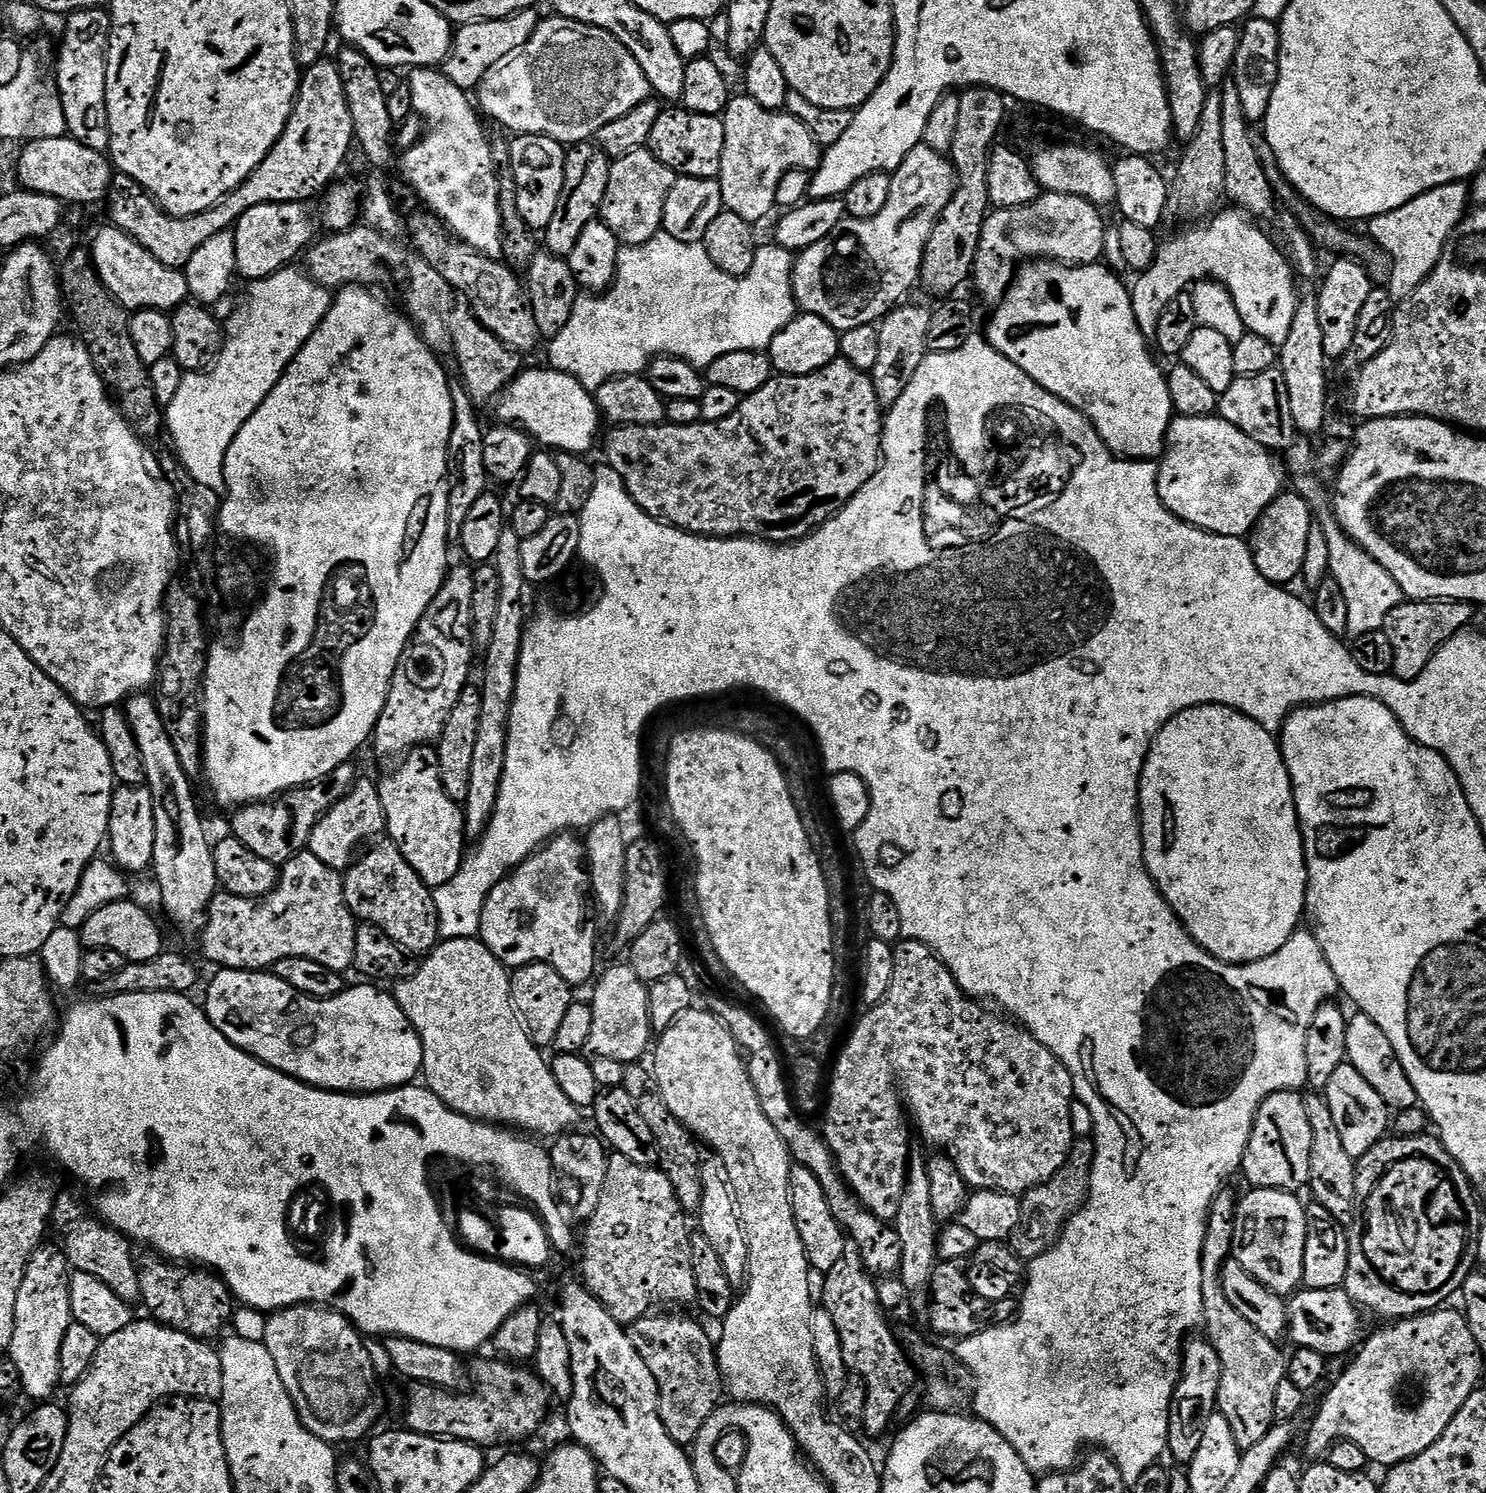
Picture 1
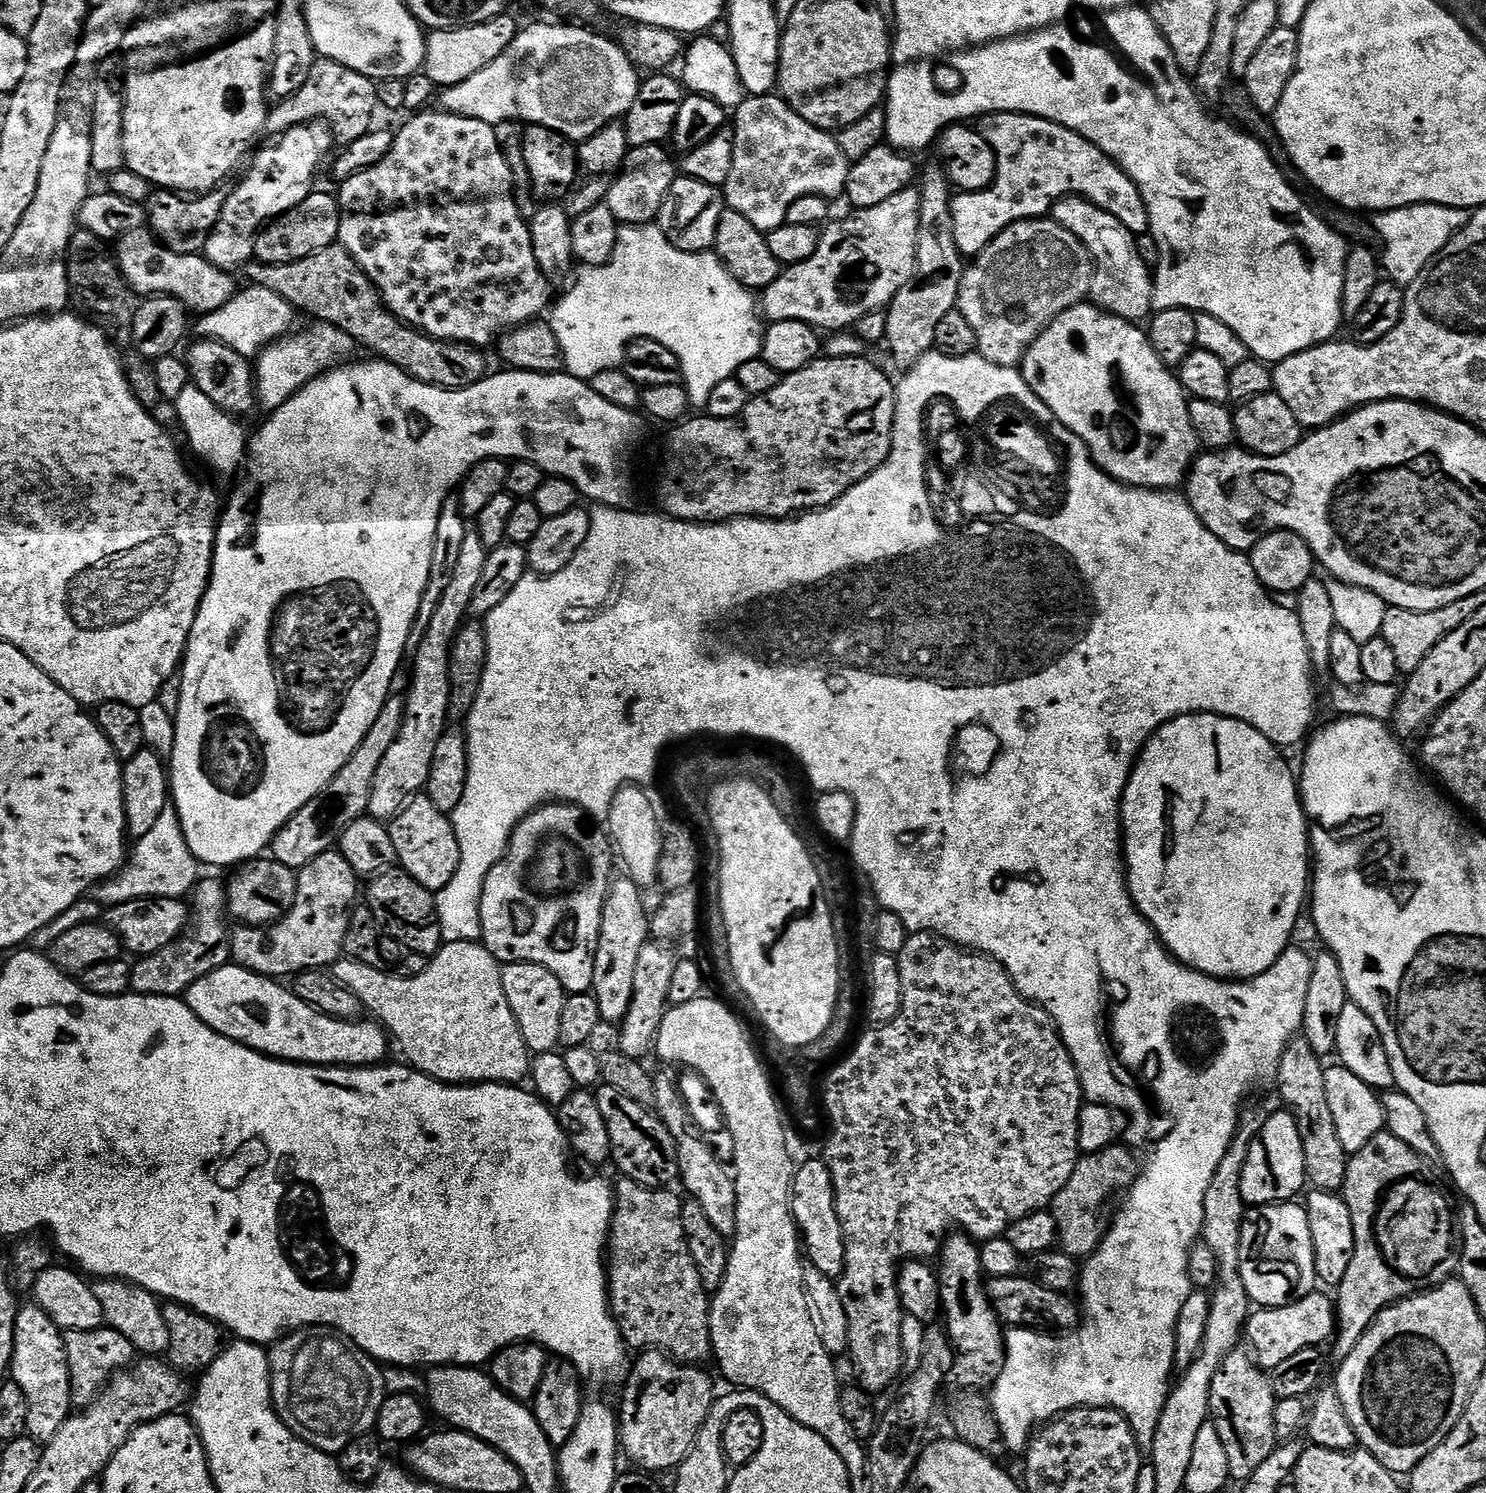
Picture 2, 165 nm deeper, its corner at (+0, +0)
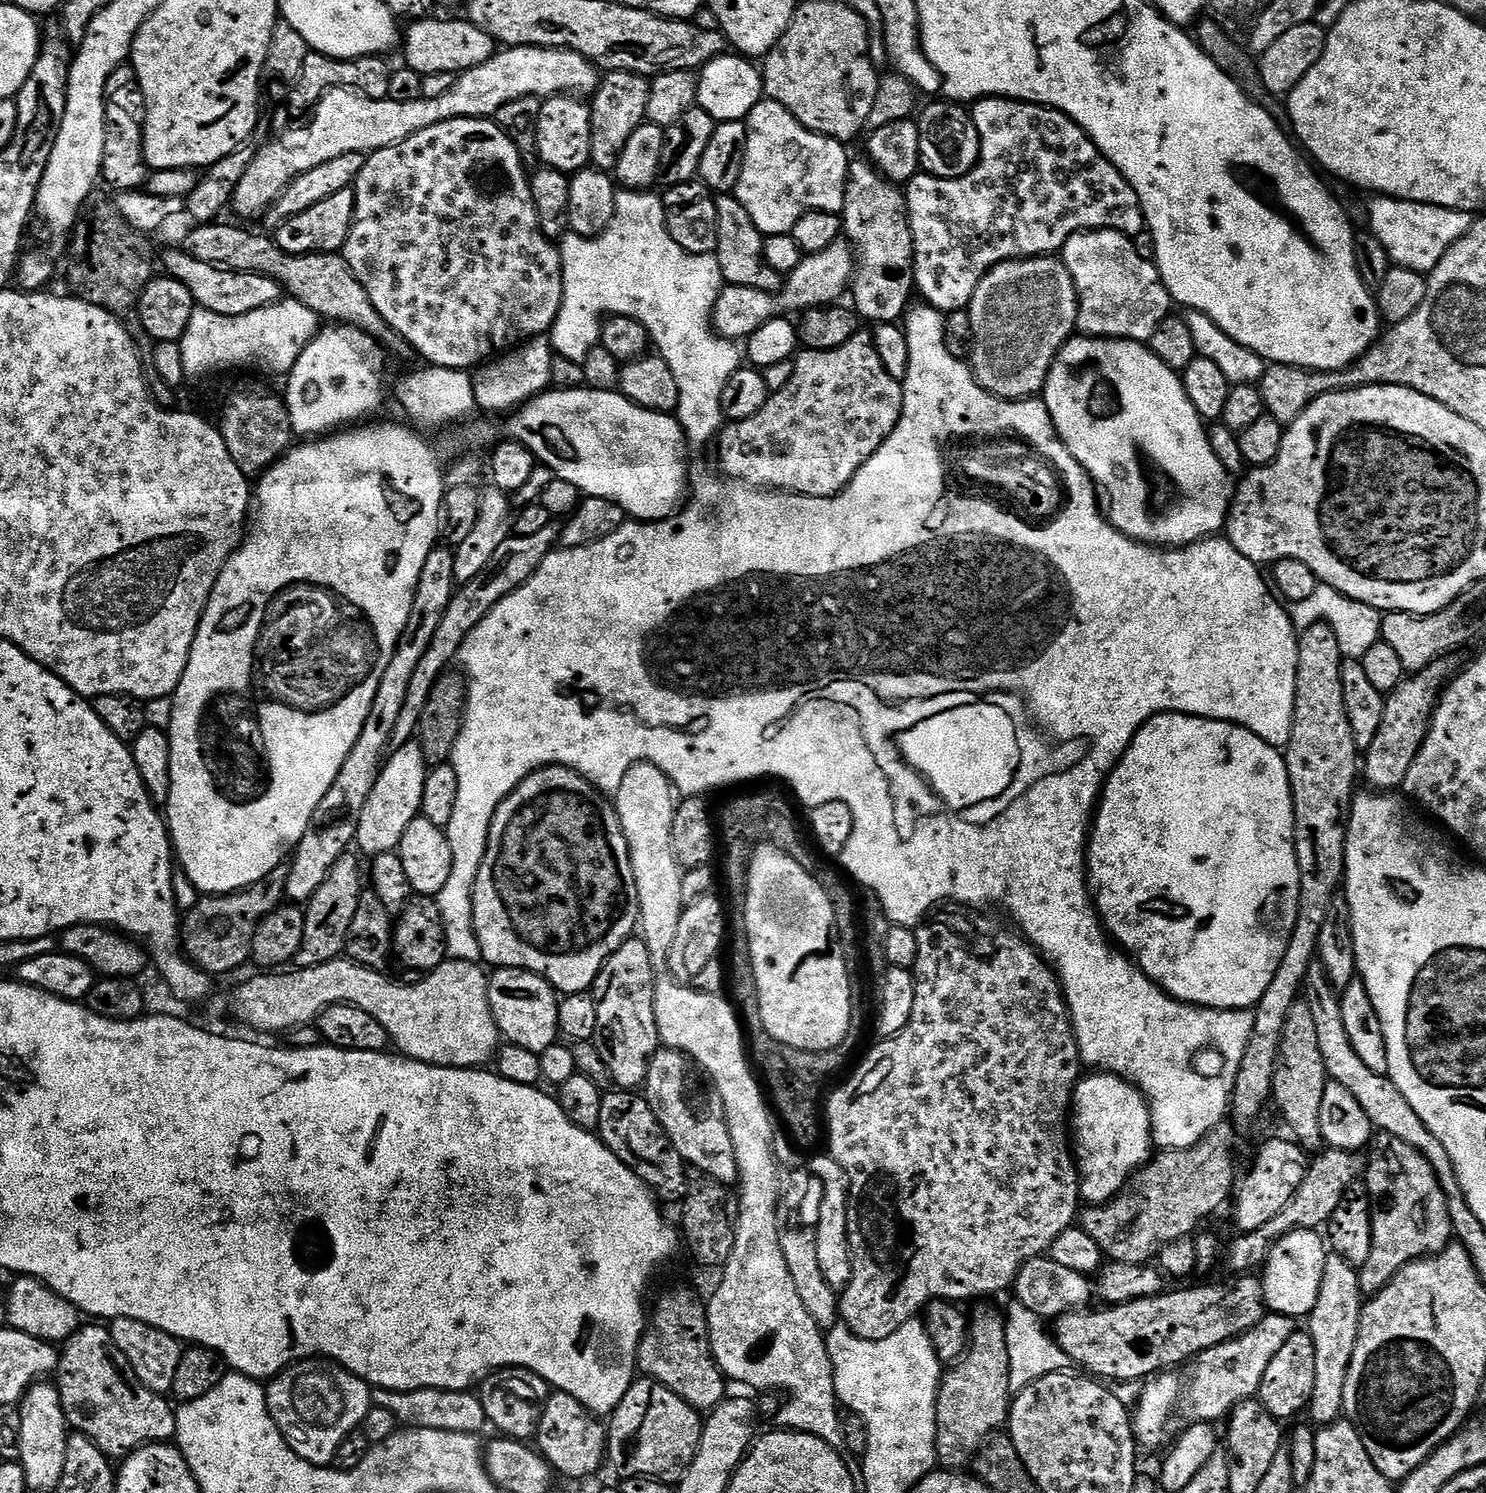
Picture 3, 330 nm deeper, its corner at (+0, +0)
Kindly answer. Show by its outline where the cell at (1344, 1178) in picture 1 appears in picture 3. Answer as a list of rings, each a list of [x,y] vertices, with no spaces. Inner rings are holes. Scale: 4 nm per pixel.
[[[1297,1002],[1286,1014],[1286,1026],[1282,1030],[1282,1042],[1276,1059],[1276,1069],[1272,1079],[1272,1100],[1288,1122],[1288,1128],[1297,1144],[1305,1153],[1316,1154],[1325,1147],[1322,1134],[1322,1094],[1329,1083],[1328,1071],[1318,1051],[1318,1033],[1314,1017],[1306,1002]]]

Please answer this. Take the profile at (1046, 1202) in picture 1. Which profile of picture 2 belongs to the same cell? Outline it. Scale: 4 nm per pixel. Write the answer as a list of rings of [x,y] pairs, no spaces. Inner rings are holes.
[[[1116,1142],[1100,1152],[1081,1155],[1074,1174],[1070,1174],[1070,1182],[1066,1182],[1052,1200],[1050,1211],[1056,1223],[1058,1248],[1068,1256],[1087,1258],[1095,1252],[1102,1239],[1100,1215],[1104,1212],[1104,1203],[1115,1192],[1123,1193],[1133,1187],[1138,1179],[1133,1149],[1121,1144]]]

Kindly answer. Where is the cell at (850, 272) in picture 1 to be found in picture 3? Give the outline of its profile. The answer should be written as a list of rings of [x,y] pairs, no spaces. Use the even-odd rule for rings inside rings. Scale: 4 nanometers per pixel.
[[[835,242],[832,243],[821,252],[816,252],[812,255],[805,255],[803,259],[801,259],[801,262],[798,267],[795,268],[790,273],[787,273],[784,286],[780,289],[779,292],[773,294],[771,292],[763,292],[762,290],[750,290],[750,286],[734,286],[733,284],[729,284],[723,288],[721,288],[720,293],[718,294],[718,300],[716,302],[716,305],[714,306],[714,310],[712,311],[712,327],[716,329],[716,333],[719,334],[719,336],[723,336],[726,340],[731,340],[733,342],[744,342],[747,341],[748,337],[752,336],[754,334],[754,330],[758,330],[758,326],[762,326],[767,320],[775,320],[777,318],[783,317],[785,314],[792,314],[788,312],[795,312],[795,314],[800,314],[804,312],[805,309],[809,308],[823,308],[827,305],[835,305],[837,301],[839,301],[841,298],[839,298],[840,295],[845,295],[846,289],[851,285],[852,282],[852,273],[854,271],[854,252],[851,247],[847,243],[844,242]]]

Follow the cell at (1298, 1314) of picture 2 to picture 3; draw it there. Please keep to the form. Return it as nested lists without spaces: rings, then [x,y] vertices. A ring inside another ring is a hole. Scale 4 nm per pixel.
[[[1266,1314],[1249,1332],[1243,1332],[1235,1340],[1227,1340],[1225,1344],[1214,1346],[1210,1350],[1200,1353],[1195,1357],[1191,1365],[1192,1377],[1189,1378],[1188,1384],[1180,1384],[1180,1380],[1172,1370],[1165,1370],[1155,1378],[1149,1379],[1140,1389],[1140,1398],[1134,1405],[1132,1412],[1132,1433],[1136,1436],[1136,1443],[1141,1449],[1165,1447],[1164,1439],[1168,1436],[1168,1427],[1172,1424],[1172,1419],[1179,1412],[1192,1411],[1191,1419],[1196,1422],[1217,1422],[1223,1421],[1231,1413],[1232,1409],[1243,1400],[1253,1399],[1259,1393],[1262,1374],[1266,1366],[1270,1366],[1274,1354],[1285,1342],[1291,1338],[1292,1333],[1297,1331],[1298,1324],[1291,1316],[1277,1316],[1275,1314]]]

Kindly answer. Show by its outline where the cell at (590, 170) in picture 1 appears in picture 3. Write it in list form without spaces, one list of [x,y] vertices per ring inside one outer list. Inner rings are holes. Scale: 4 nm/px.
[[[610,72],[601,75],[590,100],[592,109],[592,160],[615,162],[622,154],[630,134],[645,123],[648,115],[649,81],[636,72]],[[593,99],[593,100],[592,100]]]

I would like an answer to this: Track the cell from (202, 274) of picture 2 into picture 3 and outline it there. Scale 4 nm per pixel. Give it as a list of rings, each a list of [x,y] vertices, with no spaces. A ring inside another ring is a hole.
[[[183,250],[168,252],[164,264],[173,280],[182,282],[186,290],[196,299],[201,308],[221,312],[227,316],[237,316],[260,308],[261,304],[272,304],[281,299],[282,289],[276,281],[257,272],[233,272],[230,268],[215,268],[212,264],[198,262]]]

